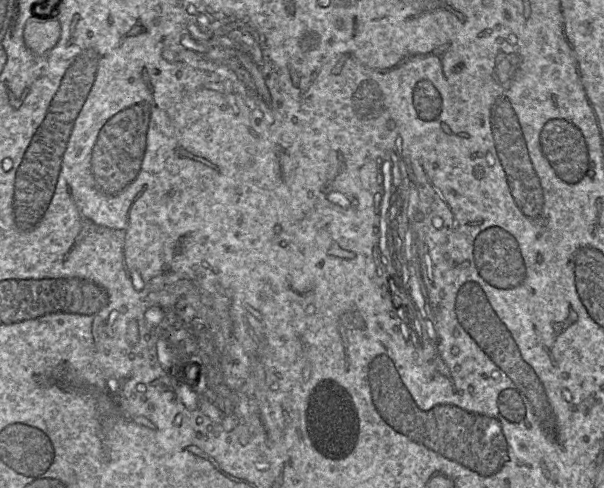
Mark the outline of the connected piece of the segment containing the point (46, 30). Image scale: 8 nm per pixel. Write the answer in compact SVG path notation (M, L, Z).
M32 16L27 20L24 27L24 42L28 49L30 49L35 55L41 55L51 50L58 42L61 34L61 26L57 18L55 17L38 17Z

